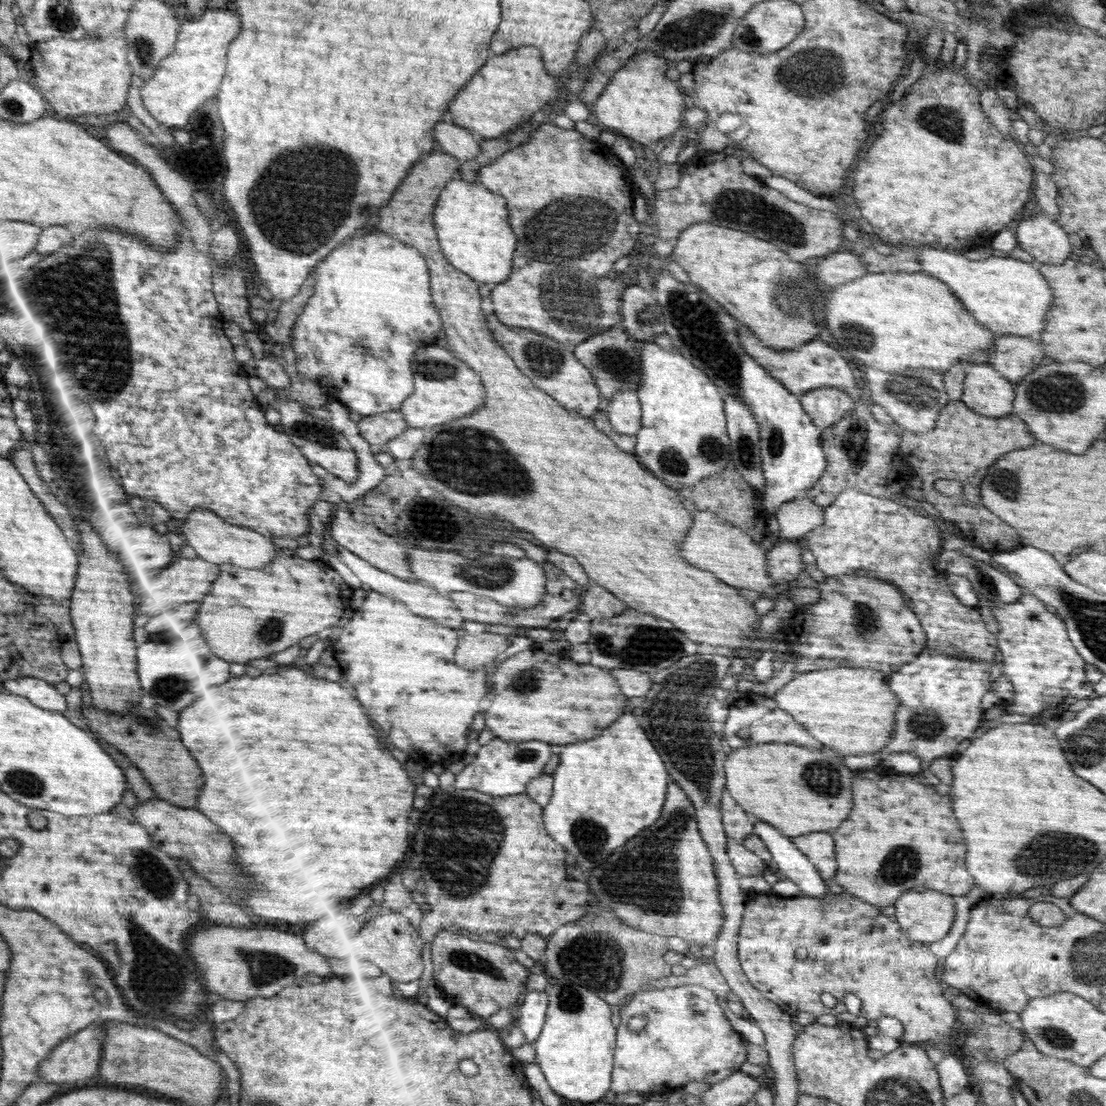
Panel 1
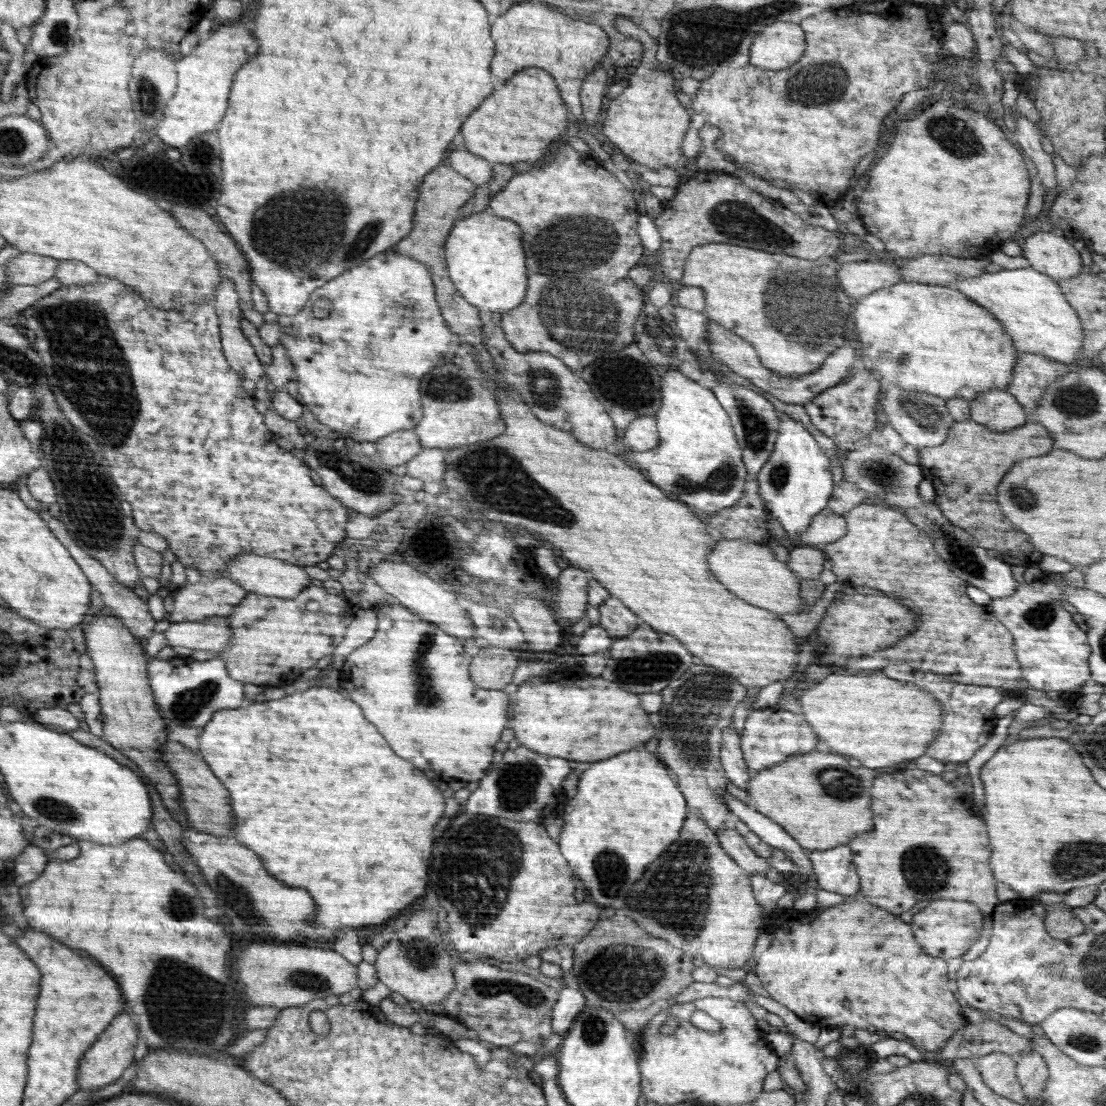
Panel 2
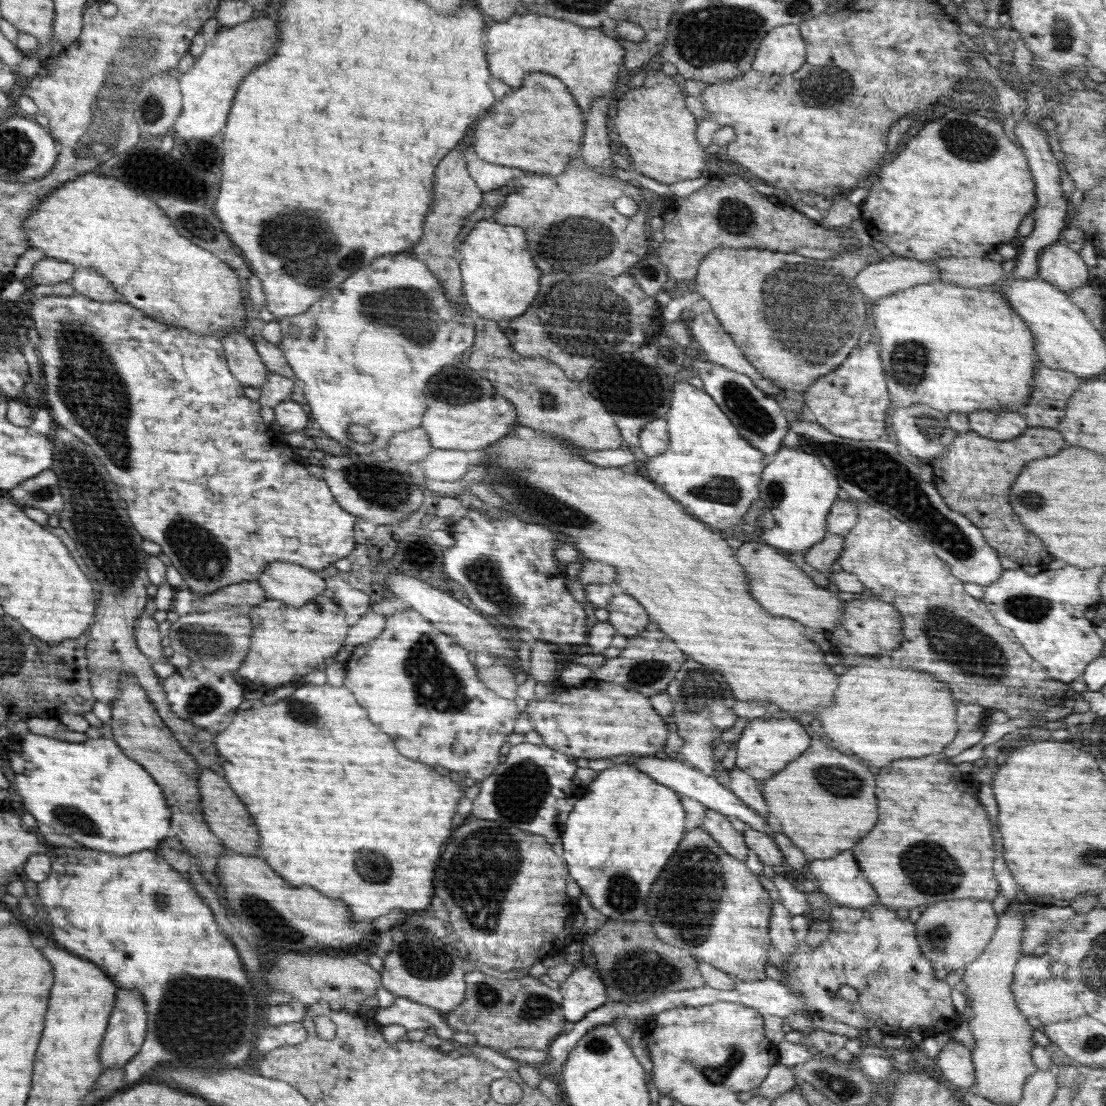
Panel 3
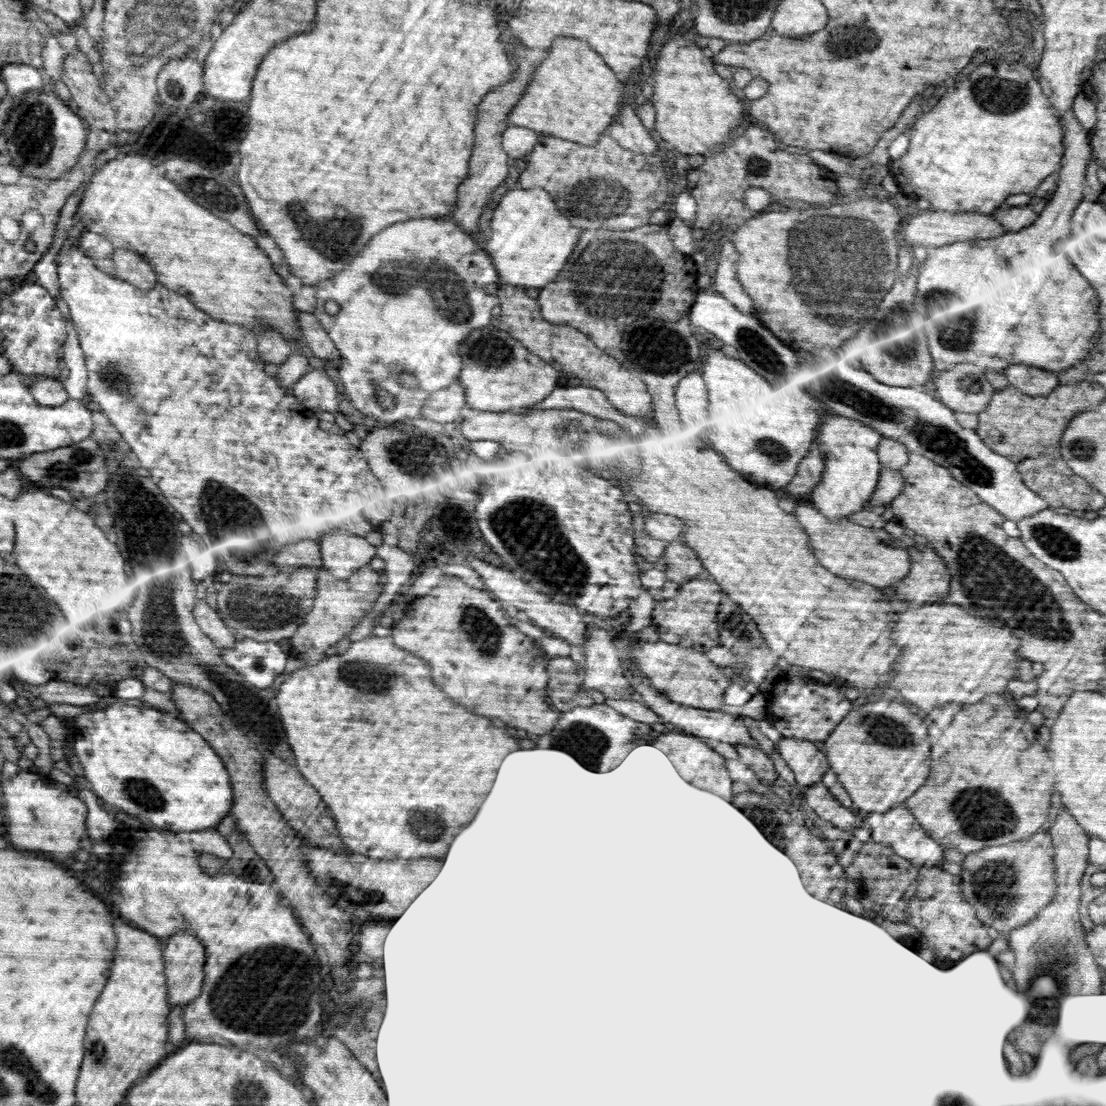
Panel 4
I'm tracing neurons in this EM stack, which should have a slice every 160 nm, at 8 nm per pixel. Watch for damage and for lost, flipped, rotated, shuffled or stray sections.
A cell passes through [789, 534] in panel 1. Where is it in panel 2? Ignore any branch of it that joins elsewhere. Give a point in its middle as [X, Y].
[826, 527]

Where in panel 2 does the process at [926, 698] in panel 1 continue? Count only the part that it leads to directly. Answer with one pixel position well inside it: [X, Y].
[970, 719]

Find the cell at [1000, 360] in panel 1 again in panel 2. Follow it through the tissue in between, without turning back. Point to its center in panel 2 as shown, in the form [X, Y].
[1033, 373]

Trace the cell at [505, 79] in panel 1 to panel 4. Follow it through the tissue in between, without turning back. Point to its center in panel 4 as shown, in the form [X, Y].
[574, 95]

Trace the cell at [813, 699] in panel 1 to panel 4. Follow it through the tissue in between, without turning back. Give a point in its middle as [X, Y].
[947, 657]

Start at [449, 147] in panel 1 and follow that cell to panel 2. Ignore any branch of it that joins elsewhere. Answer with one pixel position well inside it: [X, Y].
[481, 173]

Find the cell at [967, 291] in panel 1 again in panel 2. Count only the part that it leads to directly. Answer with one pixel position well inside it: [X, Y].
[1031, 307]

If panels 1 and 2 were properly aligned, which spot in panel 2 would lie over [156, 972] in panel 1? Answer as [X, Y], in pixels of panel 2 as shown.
[169, 987]

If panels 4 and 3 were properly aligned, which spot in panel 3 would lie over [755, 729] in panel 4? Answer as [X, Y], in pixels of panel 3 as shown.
[709, 778]

